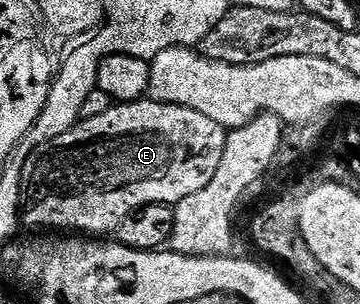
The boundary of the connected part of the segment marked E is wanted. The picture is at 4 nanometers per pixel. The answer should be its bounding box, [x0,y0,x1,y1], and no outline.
[20,97,226,236]

